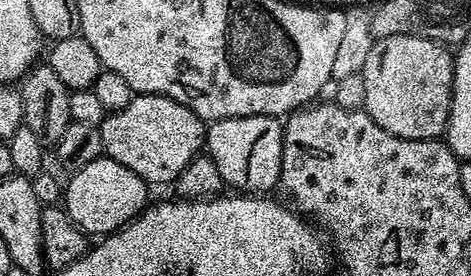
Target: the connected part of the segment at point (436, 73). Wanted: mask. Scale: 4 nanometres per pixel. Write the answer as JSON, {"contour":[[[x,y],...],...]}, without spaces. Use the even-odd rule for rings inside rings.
{"contour":[[[385,36],[376,38],[373,48],[369,48],[369,57],[365,60],[362,75],[365,80],[365,100],[362,109],[385,132],[401,136],[405,140],[436,140],[444,137],[447,128],[447,117],[451,107],[451,89],[455,60],[452,51],[442,42],[421,36]]]}

